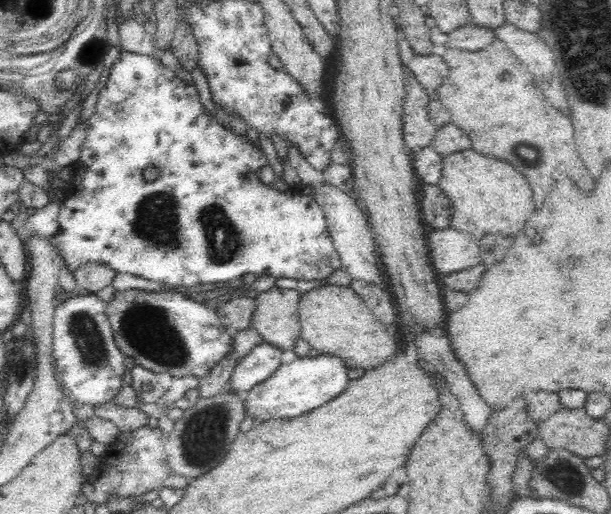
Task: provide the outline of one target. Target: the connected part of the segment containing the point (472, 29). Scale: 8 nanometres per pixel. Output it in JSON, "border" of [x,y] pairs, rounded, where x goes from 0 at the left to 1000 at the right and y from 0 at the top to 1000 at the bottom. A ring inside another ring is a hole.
{"border":[[[764,45],[730,70],[732,89],[768,101],[791,97],[810,76],[809,60]]]}

